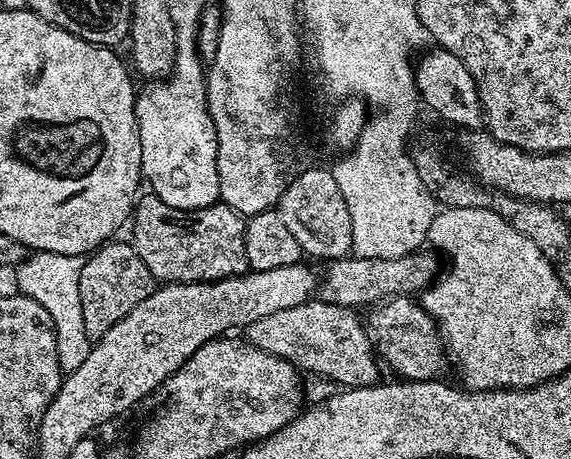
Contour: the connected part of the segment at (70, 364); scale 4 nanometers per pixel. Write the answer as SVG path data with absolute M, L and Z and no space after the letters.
M34 251L17 266L16 276L21 293L43 305L52 318L56 330L56 359L64 375L83 364L93 343L83 325L83 310L79 301L79 275L84 263L85 258L78 254L63 256L59 253Z

